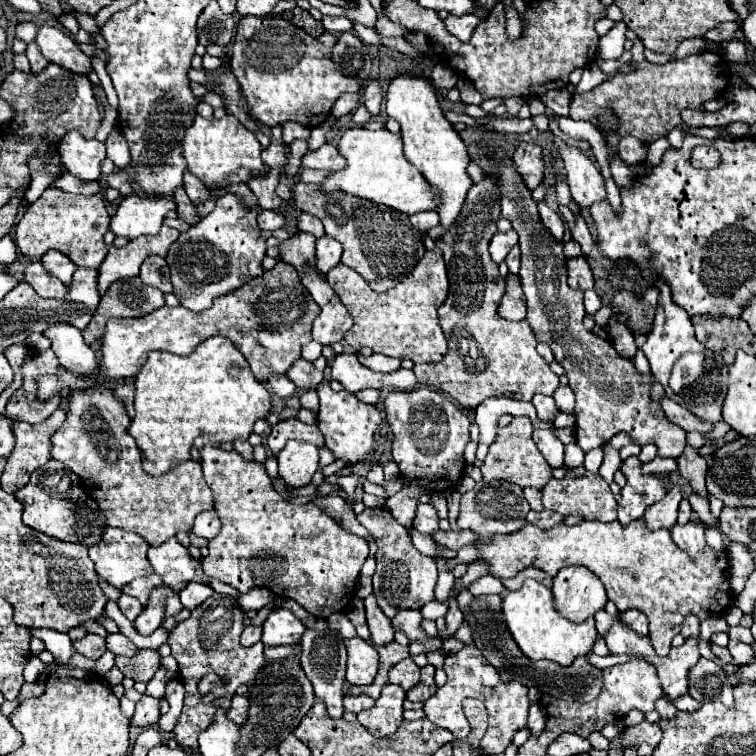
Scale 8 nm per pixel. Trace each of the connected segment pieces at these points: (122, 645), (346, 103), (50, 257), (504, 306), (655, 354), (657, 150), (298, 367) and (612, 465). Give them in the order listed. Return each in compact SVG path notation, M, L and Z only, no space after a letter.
M122 633L108 635L106 643L108 643L108 651L112 651L114 655L136 655L138 653L138 647Z
M346 93L346 95L342 95L342 97L334 103L332 115L334 115L334 117L348 115L348 113L352 113L358 105L360 105L360 93Z
M50 249L48 253L42 255L40 263L44 265L44 269L46 269L50 275L58 277L64 285L70 285L72 275L74 275L74 271L76 271L76 265L74 265L66 255Z
M510 273L506 277L506 295L502 297L498 313L500 313L500 317L504 317L508 321L526 319L526 299L524 299L518 275Z
M658 283L656 287L658 287L658 291L660 291L660 299L658 299L658 309L656 309L654 329L648 333L646 343L642 345L642 351L644 351L646 359L650 361L652 375L664 385L664 389L670 389L670 387L668 387L668 379L670 379L670 373L672 373L674 363L676 363L684 353L690 353L690 351L698 351L698 353L708 355L708 349L696 339L694 327L692 327L692 321L690 321L688 313L686 313L682 307L674 305L674 301L672 301L672 297L670 297L670 287L668 287L668 285L662 285L662 283Z
M666 137L650 143L650 145L648 145L648 155L646 155L646 159L644 159L644 165L646 165L646 167L654 167L654 165L658 163L658 159L662 159L662 155L664 155L666 149L670 149L670 143L666 141Z
M298 359L286 375L296 383L298 389L316 389L324 379L322 371L314 369L312 363L306 359Z
M606 443L604 445L604 461L602 461L602 467L600 467L600 475L606 483L614 481L614 474L620 469L620 463L622 463L622 459L620 459L618 451L610 443Z

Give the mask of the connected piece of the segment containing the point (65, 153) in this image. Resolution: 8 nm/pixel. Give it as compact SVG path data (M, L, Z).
M68 131L58 141L58 153L68 173L84 181L96 181L100 177L100 163L106 159L106 143L86 139L80 131Z

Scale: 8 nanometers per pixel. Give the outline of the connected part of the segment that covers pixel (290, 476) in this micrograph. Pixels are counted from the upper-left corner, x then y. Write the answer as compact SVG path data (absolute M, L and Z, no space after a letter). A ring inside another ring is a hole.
M290 439L286 447L276 455L278 473L290 487L304 487L310 483L312 475L320 469L318 447L312 443L302 443Z

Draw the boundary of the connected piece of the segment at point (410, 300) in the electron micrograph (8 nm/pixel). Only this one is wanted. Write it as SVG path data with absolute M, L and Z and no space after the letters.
M440 249L426 251L422 263L416 265L410 277L384 293L372 291L356 271L342 263L330 269L326 279L332 289L336 289L354 319L352 329L344 335L352 349L360 351L362 347L370 347L374 353L396 359L412 359L414 363L442 361L446 355L446 339L438 325L436 311L448 295L448 275Z

